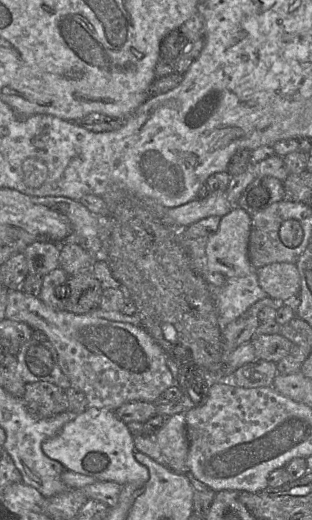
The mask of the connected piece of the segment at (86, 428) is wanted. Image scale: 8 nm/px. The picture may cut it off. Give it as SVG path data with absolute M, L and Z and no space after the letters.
M87 408L66 423L54 437L45 440L41 447L46 456L60 462L65 470L92 477L97 481L115 482L121 486L127 483L143 486L149 479L148 468L134 456L132 434L114 411Z

